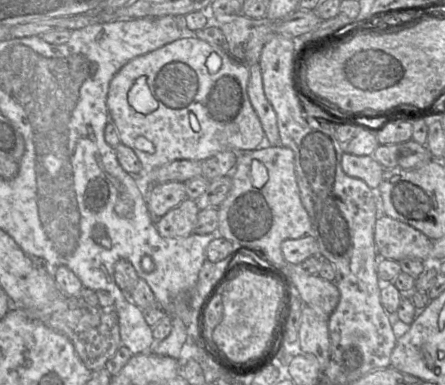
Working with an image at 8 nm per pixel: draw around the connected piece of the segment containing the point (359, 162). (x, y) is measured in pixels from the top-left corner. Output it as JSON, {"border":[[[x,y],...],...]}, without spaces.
{"border":[[[348,152],[343,153],[341,165],[348,176],[363,180],[373,190],[378,189],[385,171],[373,156],[357,156]]]}

